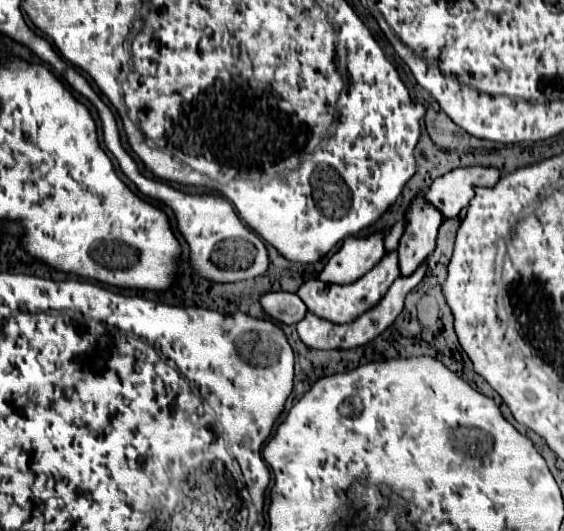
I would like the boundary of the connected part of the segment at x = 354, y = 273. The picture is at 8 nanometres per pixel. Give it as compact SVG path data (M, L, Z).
M385 230L373 232L369 236L349 236L343 246L329 258L319 280L327 284L347 284L355 282L367 274L385 254Z

